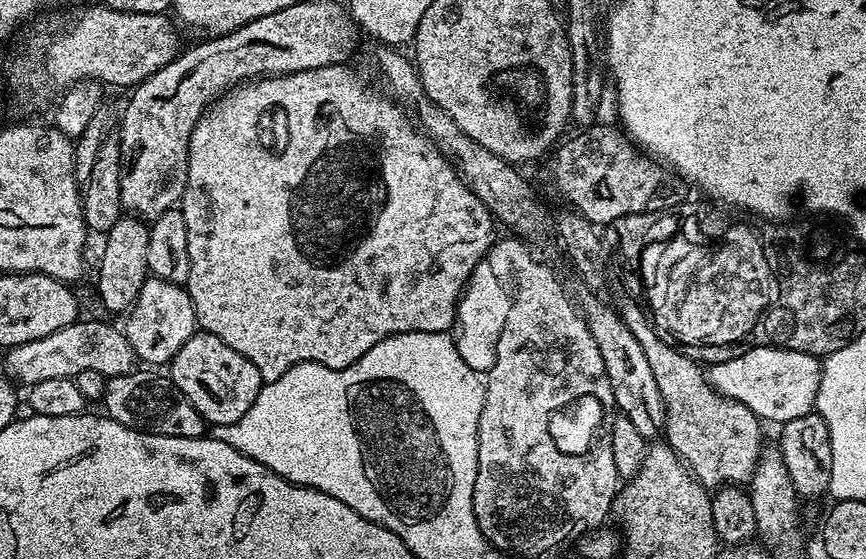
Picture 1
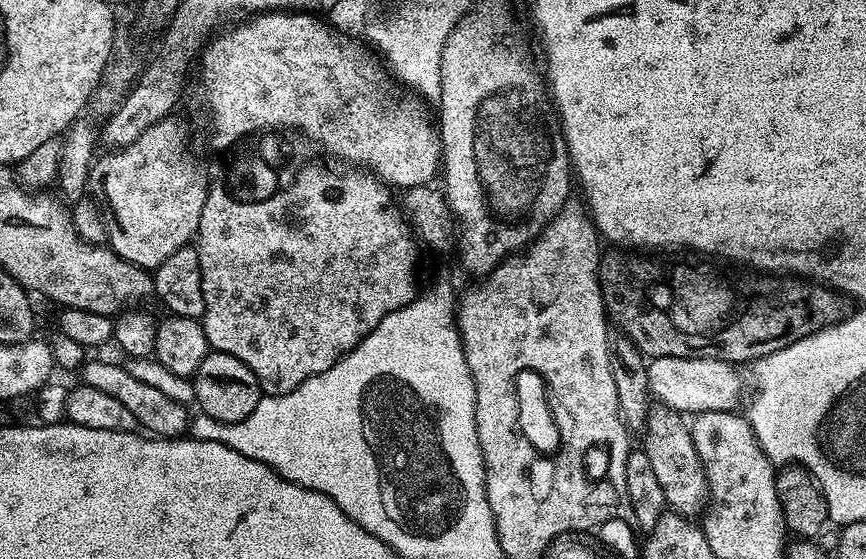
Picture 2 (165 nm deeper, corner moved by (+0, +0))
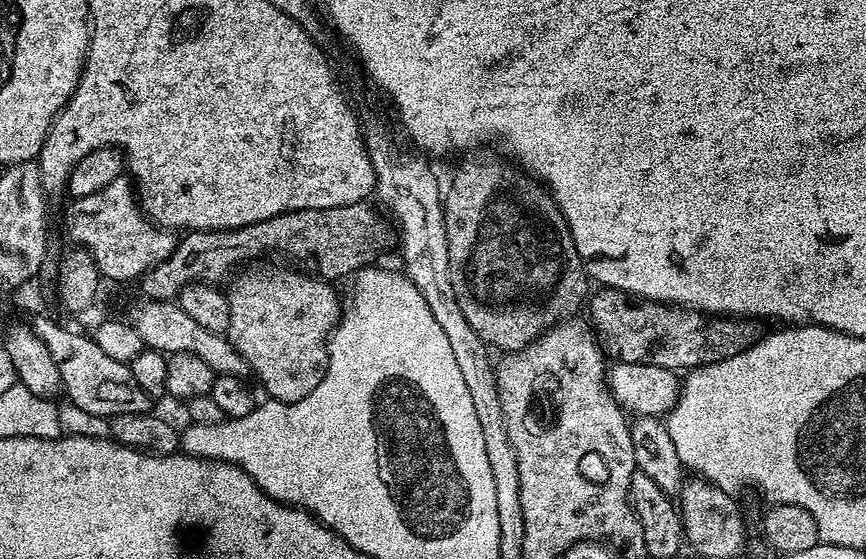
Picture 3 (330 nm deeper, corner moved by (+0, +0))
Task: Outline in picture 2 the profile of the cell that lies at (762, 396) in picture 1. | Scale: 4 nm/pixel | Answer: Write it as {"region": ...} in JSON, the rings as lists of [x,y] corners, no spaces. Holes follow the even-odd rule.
{"region":[[[702,355],[658,356],[647,361],[647,369],[649,393],[675,412],[695,414],[739,409],[741,369],[726,360]]]}

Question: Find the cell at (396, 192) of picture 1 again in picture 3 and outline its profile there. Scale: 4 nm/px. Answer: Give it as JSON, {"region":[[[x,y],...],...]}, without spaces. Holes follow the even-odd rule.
{"region":[[[260,266],[244,270],[249,272],[241,271],[235,277],[237,280],[231,281],[232,289],[226,292],[229,304],[226,335],[273,401],[296,404],[326,374],[328,338],[340,322],[342,300],[339,295],[336,297],[332,289],[335,287],[323,278],[313,278],[303,271],[291,272],[288,268],[256,267]]]}

